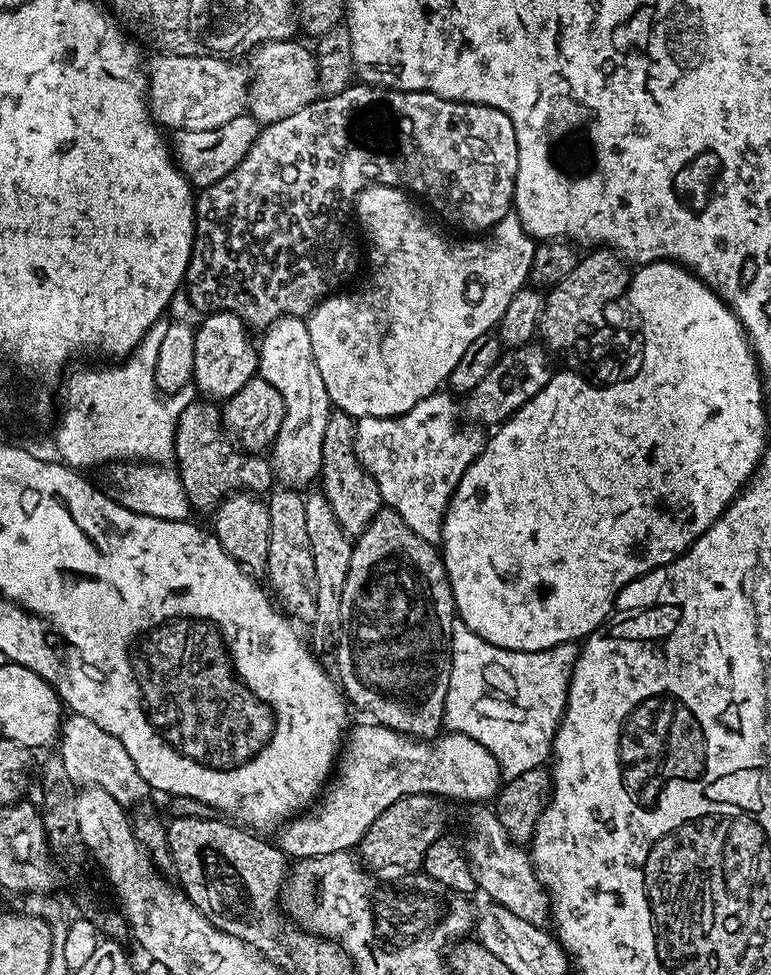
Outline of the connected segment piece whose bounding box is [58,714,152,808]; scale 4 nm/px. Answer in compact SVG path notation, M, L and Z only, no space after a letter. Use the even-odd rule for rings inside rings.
M75 714L69 716L69 720L67 717L60 725L58 753L76 786L100 787L125 808L131 808L151 793L152 789L134 765L132 756L126 754L126 748L118 738L114 738L114 734L102 730L102 726L98 722L90 722L90 718Z

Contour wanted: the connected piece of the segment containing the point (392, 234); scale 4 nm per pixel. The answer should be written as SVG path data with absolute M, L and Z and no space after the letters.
M373 183L371 187L357 198L354 216L355 219L356 216L360 219L360 224L372 243L372 249L368 252L368 264L372 267L372 285L365 292L356 292L353 296L333 294L317 304L307 317L310 346L314 346L314 362L318 362L318 374L322 374L322 382L326 382L326 394L331 407L353 418L401 416L418 406L418 402L441 391L449 374L470 344L476 338L491 333L499 325L502 314L506 314L506 306L510 306L510 298L514 298L514 294L518 294L518 290L529 283L530 262L534 262L534 250L537 245L537 241L528 235L528 231L520 225L519 218L514 214L503 216L487 234L479 238L464 238L461 244L456 240L447 240L438 229L428 225L427 218L412 205L413 197L407 191L377 183Z

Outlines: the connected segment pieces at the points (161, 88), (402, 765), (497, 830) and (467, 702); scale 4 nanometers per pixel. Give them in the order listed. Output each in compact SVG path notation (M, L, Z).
M160 54L155 57L152 69L146 72L146 99L149 113L157 125L172 128L171 130L214 130L226 126L230 118L245 115L248 106L250 80L235 68L233 61L219 56L173 56Z
M375 722L364 723L368 724L354 727L349 734L347 731L331 777L333 780L327 783L315 814L297 815L277 838L277 847L289 859L355 849L379 814L407 796L408 760L392 760L392 736L399 732Z
M473 803L468 812L468 836L463 841L462 851L468 860L468 868L477 889L488 899L496 902L530 922L534 926L545 925L550 916L550 904L543 890L531 855L521 846L513 843L495 811L486 804Z
M463 626L453 627L452 677L444 703L444 723L494 754L505 781L526 774L553 755L552 739L568 705L568 681L576 663L575 643L537 652L515 652L494 646Z

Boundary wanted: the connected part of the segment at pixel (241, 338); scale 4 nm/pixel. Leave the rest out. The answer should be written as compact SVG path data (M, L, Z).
M213 311L195 329L194 370L192 379L195 387L200 387L205 397L216 402L227 401L228 397L238 394L250 378L258 372L258 348L248 337L249 329L243 319L234 312Z

